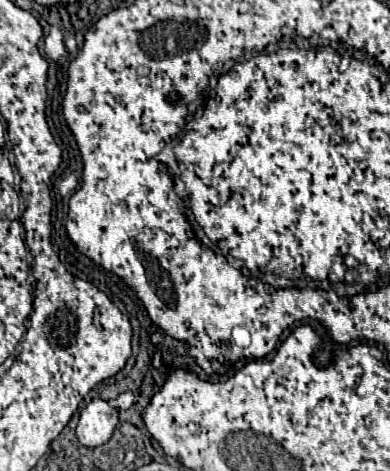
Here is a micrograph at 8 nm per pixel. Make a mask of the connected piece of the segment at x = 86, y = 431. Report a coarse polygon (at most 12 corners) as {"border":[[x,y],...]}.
{"border":[[93,398],[79,414],[77,440],[87,448],[113,436],[117,410]]}

